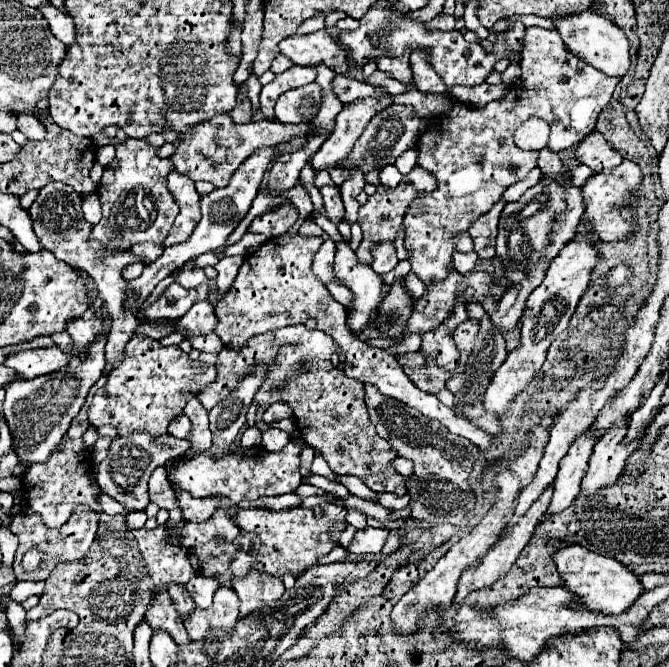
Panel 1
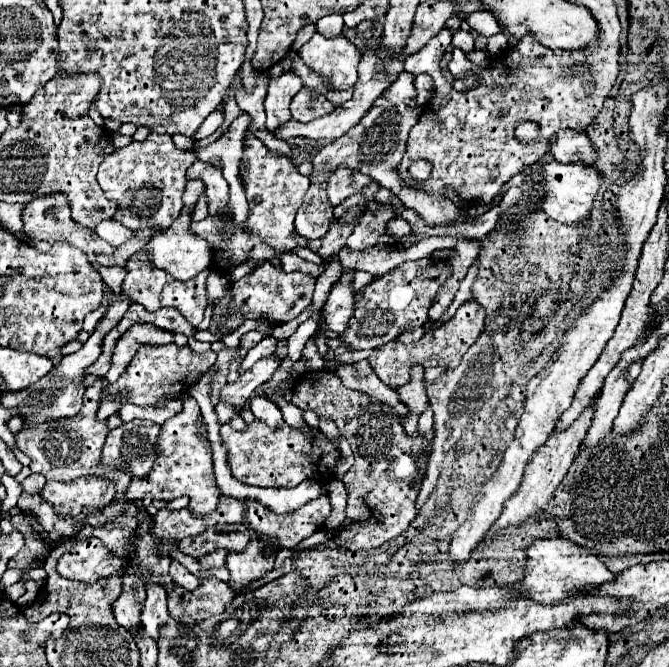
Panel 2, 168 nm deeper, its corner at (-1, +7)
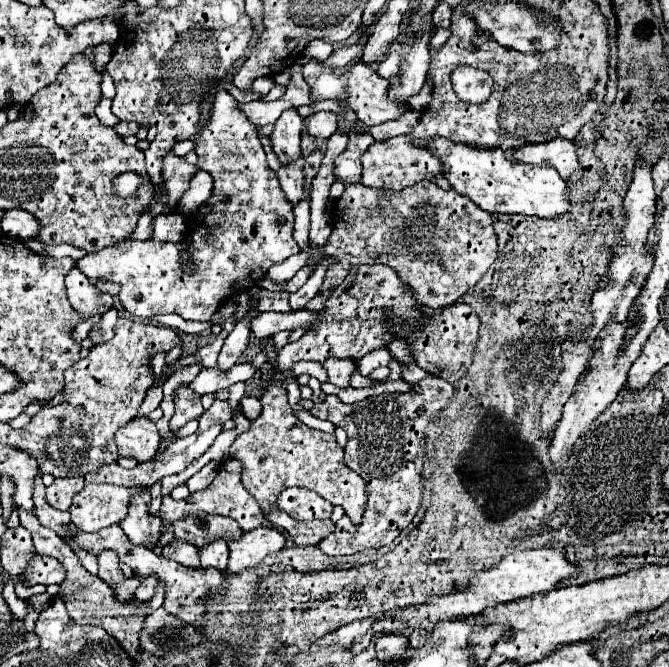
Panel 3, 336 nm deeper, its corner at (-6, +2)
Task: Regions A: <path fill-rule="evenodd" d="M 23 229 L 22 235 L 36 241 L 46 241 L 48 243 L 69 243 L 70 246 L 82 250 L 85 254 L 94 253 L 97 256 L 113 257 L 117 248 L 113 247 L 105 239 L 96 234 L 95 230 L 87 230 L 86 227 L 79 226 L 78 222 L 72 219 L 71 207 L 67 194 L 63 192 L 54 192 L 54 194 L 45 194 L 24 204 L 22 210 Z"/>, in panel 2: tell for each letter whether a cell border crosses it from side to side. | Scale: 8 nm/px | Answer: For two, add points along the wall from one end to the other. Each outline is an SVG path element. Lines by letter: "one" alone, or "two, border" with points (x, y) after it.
A: one

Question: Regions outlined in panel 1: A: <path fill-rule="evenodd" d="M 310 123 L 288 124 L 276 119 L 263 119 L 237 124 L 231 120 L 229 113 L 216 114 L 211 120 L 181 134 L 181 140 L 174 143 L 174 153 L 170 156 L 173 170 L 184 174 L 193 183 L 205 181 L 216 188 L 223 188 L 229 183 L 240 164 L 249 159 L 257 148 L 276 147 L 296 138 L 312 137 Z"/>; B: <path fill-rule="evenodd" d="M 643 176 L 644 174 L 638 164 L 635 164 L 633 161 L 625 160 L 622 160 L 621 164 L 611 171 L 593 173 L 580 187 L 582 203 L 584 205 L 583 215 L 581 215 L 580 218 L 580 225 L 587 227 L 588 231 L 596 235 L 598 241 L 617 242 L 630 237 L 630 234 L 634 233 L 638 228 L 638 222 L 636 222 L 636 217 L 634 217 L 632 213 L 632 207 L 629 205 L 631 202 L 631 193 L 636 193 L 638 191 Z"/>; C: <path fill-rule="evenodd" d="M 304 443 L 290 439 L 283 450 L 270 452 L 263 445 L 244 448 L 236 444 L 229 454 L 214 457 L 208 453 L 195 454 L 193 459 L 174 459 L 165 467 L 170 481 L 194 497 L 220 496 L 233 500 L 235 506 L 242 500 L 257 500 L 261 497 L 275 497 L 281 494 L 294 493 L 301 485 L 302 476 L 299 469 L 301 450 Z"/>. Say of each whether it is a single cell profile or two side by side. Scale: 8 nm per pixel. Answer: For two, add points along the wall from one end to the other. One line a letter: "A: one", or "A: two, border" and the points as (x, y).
A: one
B: one
C: one

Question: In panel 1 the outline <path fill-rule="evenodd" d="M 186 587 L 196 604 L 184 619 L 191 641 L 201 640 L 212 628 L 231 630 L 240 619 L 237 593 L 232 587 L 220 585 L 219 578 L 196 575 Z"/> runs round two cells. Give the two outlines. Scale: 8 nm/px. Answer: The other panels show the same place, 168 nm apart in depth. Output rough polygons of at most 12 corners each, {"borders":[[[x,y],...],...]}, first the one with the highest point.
{"borders":[[[196,575],[187,590],[196,607],[205,609],[220,588],[220,579]],[[222,586],[205,609],[194,607],[184,626],[191,641],[212,628],[231,630],[240,601]]]}

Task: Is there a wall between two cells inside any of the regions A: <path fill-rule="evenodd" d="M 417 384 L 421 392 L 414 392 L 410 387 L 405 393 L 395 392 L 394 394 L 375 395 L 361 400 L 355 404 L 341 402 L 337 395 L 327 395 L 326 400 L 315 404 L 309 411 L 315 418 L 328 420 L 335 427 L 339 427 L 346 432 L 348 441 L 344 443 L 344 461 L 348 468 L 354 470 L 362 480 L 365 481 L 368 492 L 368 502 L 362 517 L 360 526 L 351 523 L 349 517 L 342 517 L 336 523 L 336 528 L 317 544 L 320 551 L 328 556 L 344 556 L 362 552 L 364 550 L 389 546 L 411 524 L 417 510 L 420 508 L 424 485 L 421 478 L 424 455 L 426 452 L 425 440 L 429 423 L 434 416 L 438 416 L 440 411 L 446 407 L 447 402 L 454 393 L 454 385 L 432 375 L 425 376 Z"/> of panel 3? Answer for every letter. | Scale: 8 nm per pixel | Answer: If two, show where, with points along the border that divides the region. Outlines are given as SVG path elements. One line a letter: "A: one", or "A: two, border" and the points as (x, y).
A: one

